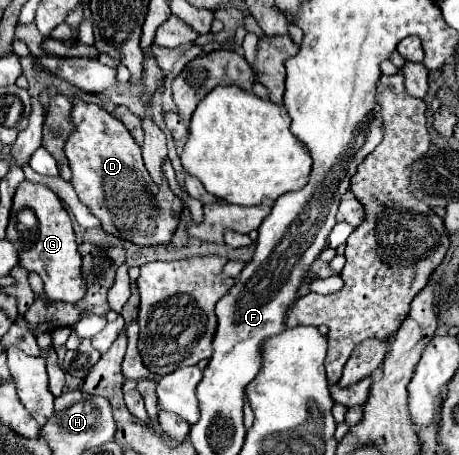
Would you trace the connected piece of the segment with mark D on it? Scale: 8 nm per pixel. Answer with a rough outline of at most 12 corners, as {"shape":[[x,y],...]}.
{"shape":[[75,99],[71,183],[105,233],[171,243],[185,205],[141,147]]}

